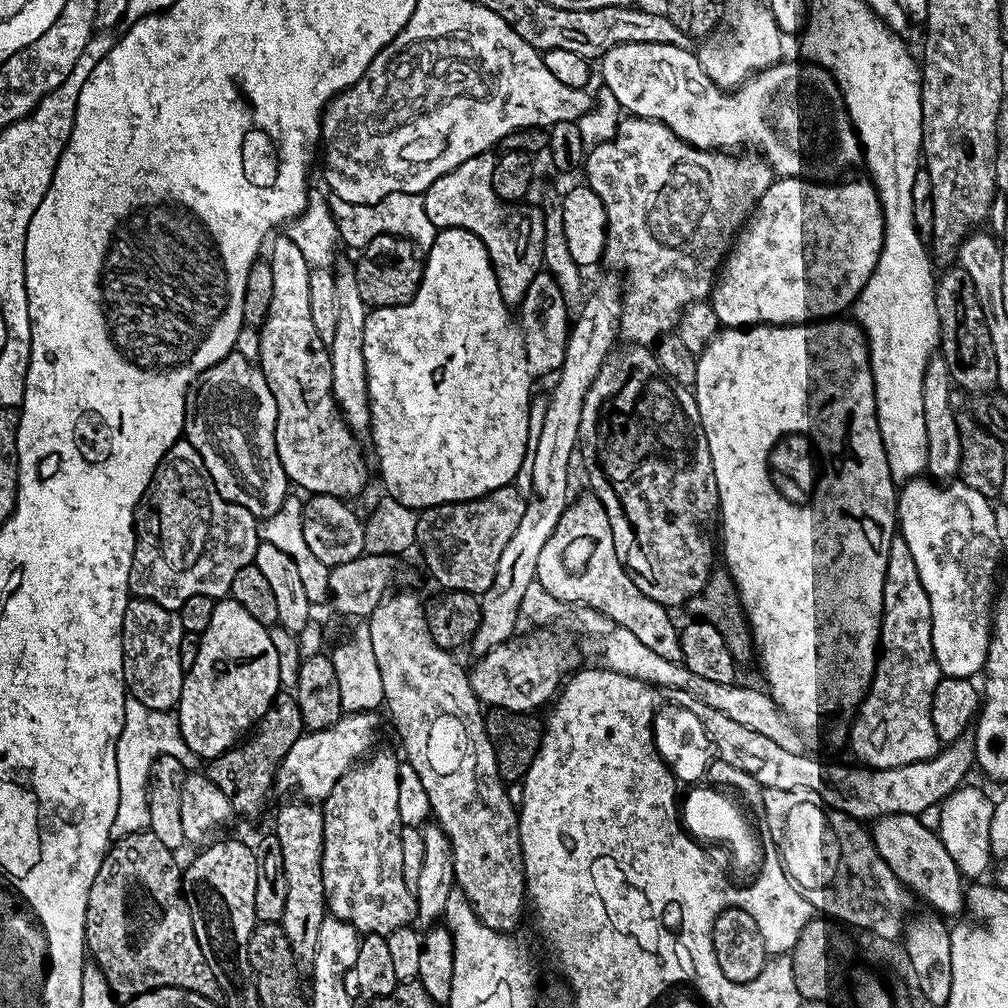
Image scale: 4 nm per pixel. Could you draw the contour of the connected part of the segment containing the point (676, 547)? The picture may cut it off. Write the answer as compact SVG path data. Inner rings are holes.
M628 346L625 352L613 351L602 366L598 378L594 378L594 386L586 394L586 402L582 402L582 422L580 423L579 447L584 452L584 468L588 471L588 484L591 495L596 496L602 502L606 514L612 523L612 533L616 539L616 547L622 553L625 565L632 566L636 563L632 572L632 581L646 594L646 598L654 598L654 602L663 604L669 610L687 605L697 594L704 589L706 582L712 577L714 565L712 565L712 527L718 524L720 511L720 499L718 498L718 482L714 478L714 462L710 458L710 442L706 442L706 430L702 430L702 418L698 414L698 402L693 389L686 385L680 385L659 364L656 353L648 346Z

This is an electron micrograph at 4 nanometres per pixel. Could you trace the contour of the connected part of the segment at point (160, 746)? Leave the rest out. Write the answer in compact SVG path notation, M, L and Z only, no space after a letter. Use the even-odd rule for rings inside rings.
M125 699L124 725L116 743L118 811L114 813L114 826L110 826L110 841L126 838L126 834L149 831L148 783L154 762L160 756L184 756L184 760L192 760L194 753L180 736L180 724L172 724L172 720L168 720L168 711L155 712L152 708L142 706L142 702Z

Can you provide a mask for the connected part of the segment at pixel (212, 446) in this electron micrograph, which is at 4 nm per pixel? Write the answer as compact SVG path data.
M232 351L222 362L210 366L196 377L188 394L184 415L183 439L189 440L202 454L202 462L222 498L231 504L246 506L250 514L263 518L274 514L278 506L290 495L290 481L282 470L282 462L276 449L276 403L270 386L253 361L247 360L241 352Z

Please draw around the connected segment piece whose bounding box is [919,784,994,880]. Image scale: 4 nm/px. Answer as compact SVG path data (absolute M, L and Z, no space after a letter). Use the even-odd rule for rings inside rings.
M964 784L957 788L941 805L927 807L919 818L927 828L937 829L940 822L940 837L946 846L961 875L968 880L976 880L992 862L992 843L990 842L990 824L993 818L994 802L980 789Z

